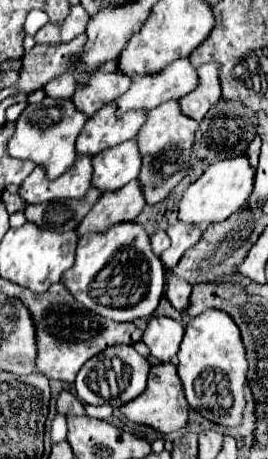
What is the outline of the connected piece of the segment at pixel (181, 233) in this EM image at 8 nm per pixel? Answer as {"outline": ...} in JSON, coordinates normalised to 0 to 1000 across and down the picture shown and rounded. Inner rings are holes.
{"outline":[[[653,486],[623,499],[623,512],[638,521],[638,538],[601,551],[616,582],[653,582],[668,564],[690,556],[698,542],[713,542],[728,529],[743,529],[750,495],[698,495],[698,486]]]}

